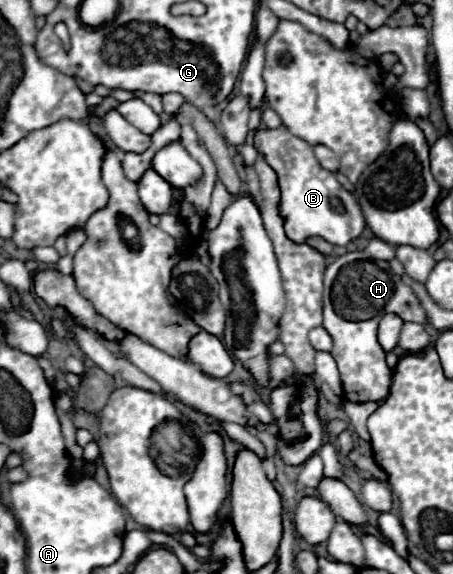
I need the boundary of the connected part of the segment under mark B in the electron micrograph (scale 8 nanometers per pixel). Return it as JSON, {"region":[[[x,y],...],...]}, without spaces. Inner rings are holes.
{"region":[[[280,126],[276,130],[256,130],[254,146],[278,174],[282,192],[280,208],[282,216],[286,216],[286,234],[294,242],[304,242],[308,236],[320,236],[330,244],[346,246],[348,242],[360,238],[366,228],[360,204],[358,208],[344,206],[342,194],[346,194],[346,190],[330,170],[324,170],[316,162],[312,146],[308,142],[288,132],[286,126]]]}

